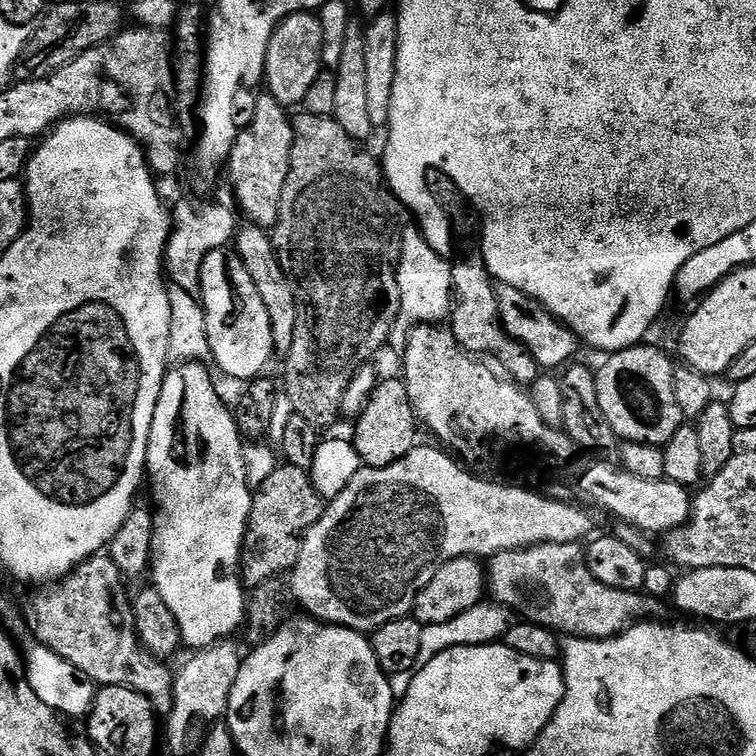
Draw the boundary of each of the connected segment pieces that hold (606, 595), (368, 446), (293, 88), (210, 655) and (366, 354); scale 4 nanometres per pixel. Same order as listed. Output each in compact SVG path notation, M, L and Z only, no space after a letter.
M539 544L491 557L490 596L495 603L511 608L513 613L520 615L521 612L525 621L582 640L609 640L638 623L663 617L660 615L664 612L660 605L663 603L657 597L643 591L627 592L603 585L592 573L580 544Z
M384 379L376 386L370 403L356 426L354 443L361 461L370 468L385 468L413 452L421 443L422 421L416 414L410 390L403 379Z
M296 12L288 16L277 28L273 43L269 48L269 65L266 69L266 85L271 97L288 110L303 105L306 94L318 82L318 78L326 70L324 64L323 24L316 12Z
M228 638L197 651L200 653L175 677L174 699L170 704L172 717L168 720L168 740L174 751L180 752L187 746L195 724L203 720L216 720L227 713L228 699L245 662L245 657L240 656L240 648L234 641Z
M307 110L301 113L294 120L296 143L292 151L292 169L282 194L280 221L271 238L280 267L290 274L302 300L304 295L308 303L308 312L312 315L310 338L320 340L326 364L350 372L354 368L354 360L350 358L371 361L375 352L391 338L396 319L401 319L398 270L404 235L410 226L410 209L399 198L388 196L388 177L381 161L364 149L367 147L351 139L335 118L315 116Z

